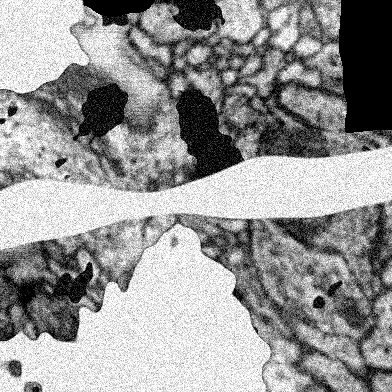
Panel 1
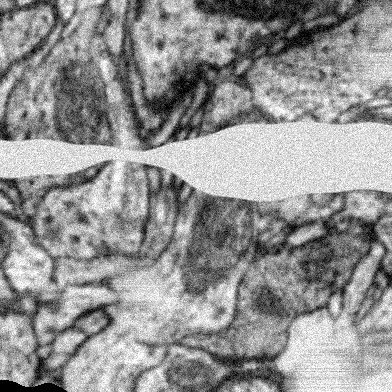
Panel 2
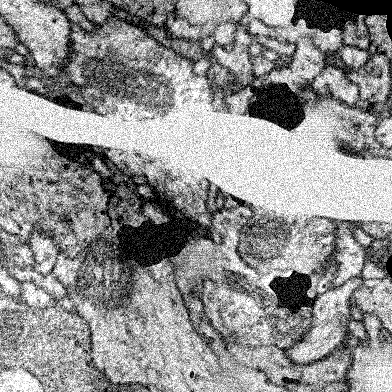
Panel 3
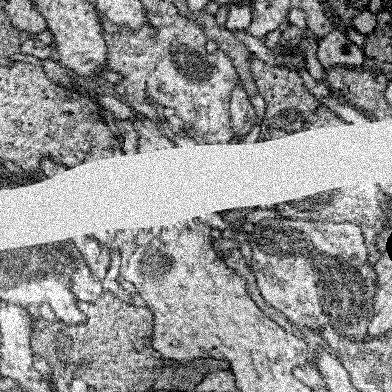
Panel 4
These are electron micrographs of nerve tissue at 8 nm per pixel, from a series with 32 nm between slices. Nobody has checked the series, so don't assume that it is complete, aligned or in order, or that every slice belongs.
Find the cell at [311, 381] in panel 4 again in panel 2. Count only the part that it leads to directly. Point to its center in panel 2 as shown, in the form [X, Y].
[96, 321]

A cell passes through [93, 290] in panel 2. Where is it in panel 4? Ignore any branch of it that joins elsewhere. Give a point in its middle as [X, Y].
[336, 379]

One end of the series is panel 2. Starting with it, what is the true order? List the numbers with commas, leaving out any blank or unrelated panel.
2, 1, 3, 4

